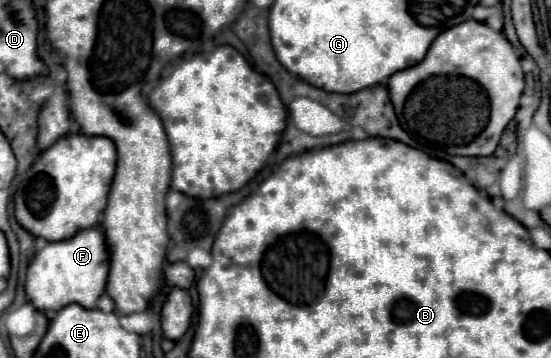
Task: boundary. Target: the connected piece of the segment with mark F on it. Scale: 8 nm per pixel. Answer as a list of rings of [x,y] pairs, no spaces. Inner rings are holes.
[[[99,226],[79,230],[75,236],[67,240],[47,242],[43,250],[39,250],[29,268],[27,268],[27,284],[25,292],[37,310],[59,310],[67,304],[81,304],[83,308],[95,308],[97,298],[105,290],[105,280],[109,274],[109,246],[105,244],[105,234]]]

